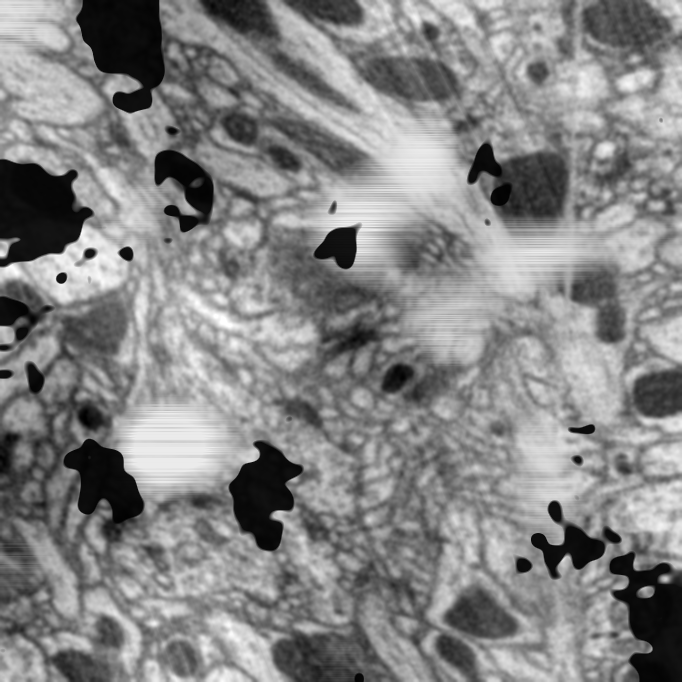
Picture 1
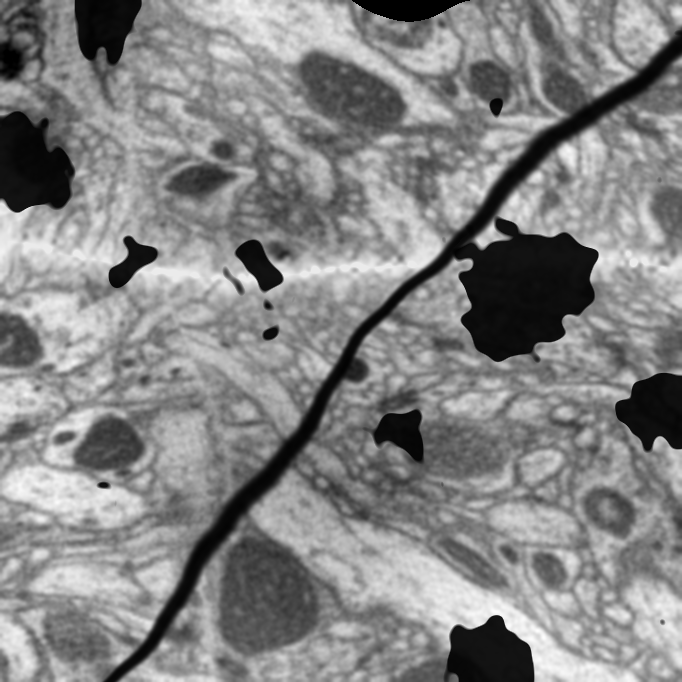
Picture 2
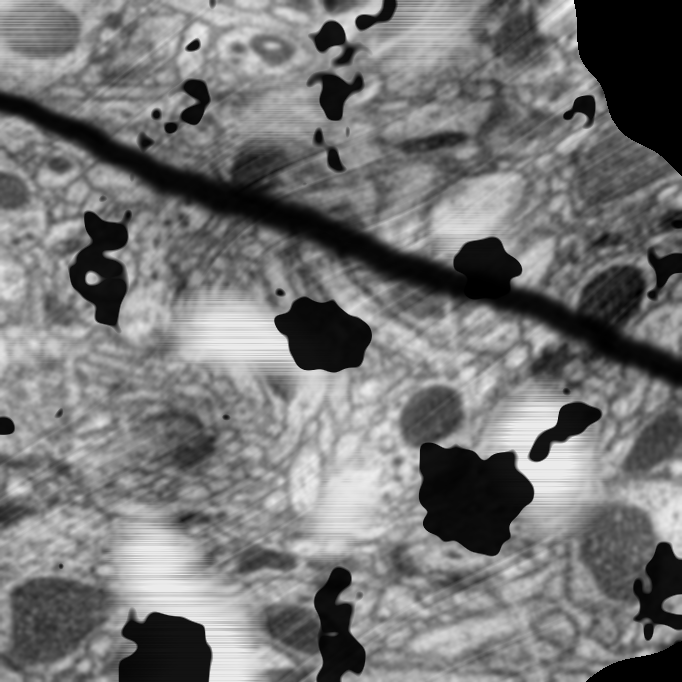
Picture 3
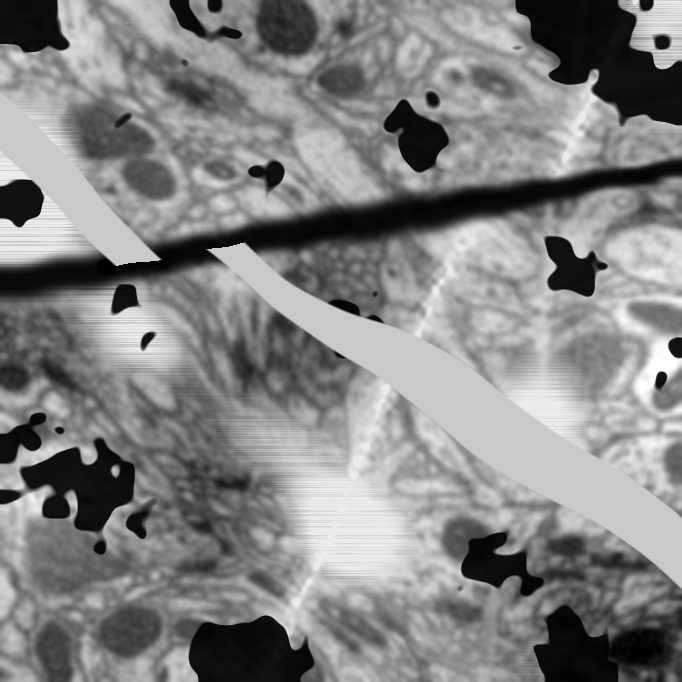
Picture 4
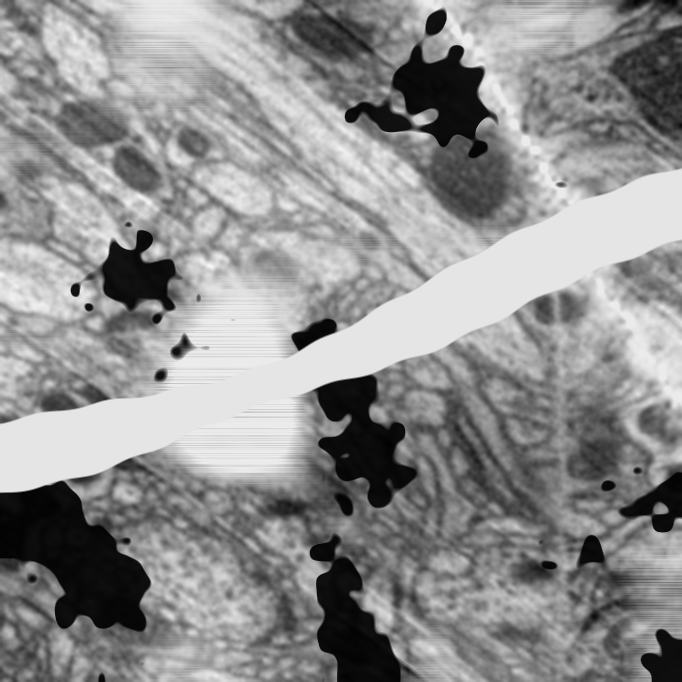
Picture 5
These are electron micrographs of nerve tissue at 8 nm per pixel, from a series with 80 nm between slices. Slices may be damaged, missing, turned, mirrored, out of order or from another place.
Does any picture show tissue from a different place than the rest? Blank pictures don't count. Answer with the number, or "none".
none

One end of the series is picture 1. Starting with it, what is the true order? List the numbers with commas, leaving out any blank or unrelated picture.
1, 2, 5, 4, 3

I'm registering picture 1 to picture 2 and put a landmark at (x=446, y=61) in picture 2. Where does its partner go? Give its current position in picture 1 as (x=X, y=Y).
(x=215, y=681)

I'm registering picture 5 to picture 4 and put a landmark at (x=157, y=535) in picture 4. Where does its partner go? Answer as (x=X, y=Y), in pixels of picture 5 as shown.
(x=212, y=600)

